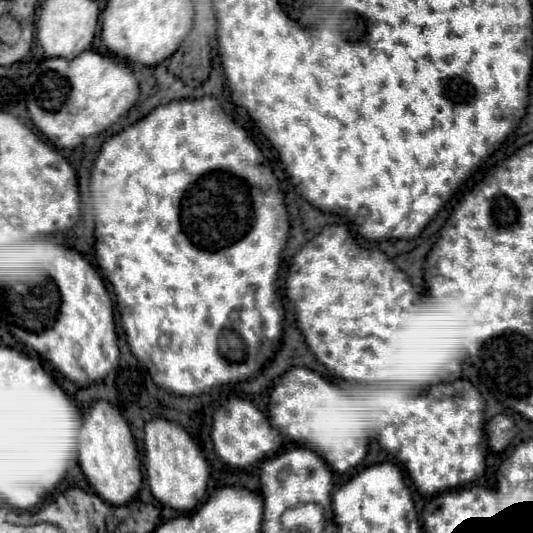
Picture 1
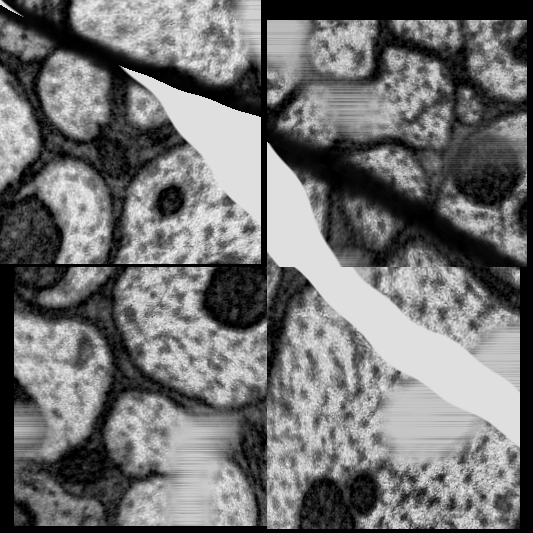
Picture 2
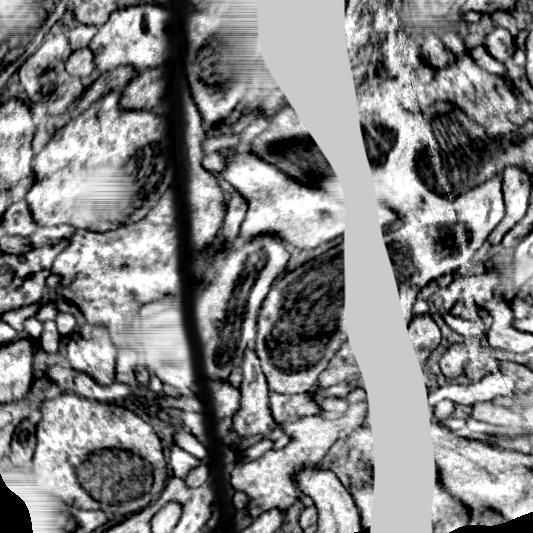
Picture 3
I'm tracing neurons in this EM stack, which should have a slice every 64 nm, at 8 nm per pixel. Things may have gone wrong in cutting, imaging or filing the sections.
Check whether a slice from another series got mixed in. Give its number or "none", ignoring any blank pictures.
3

